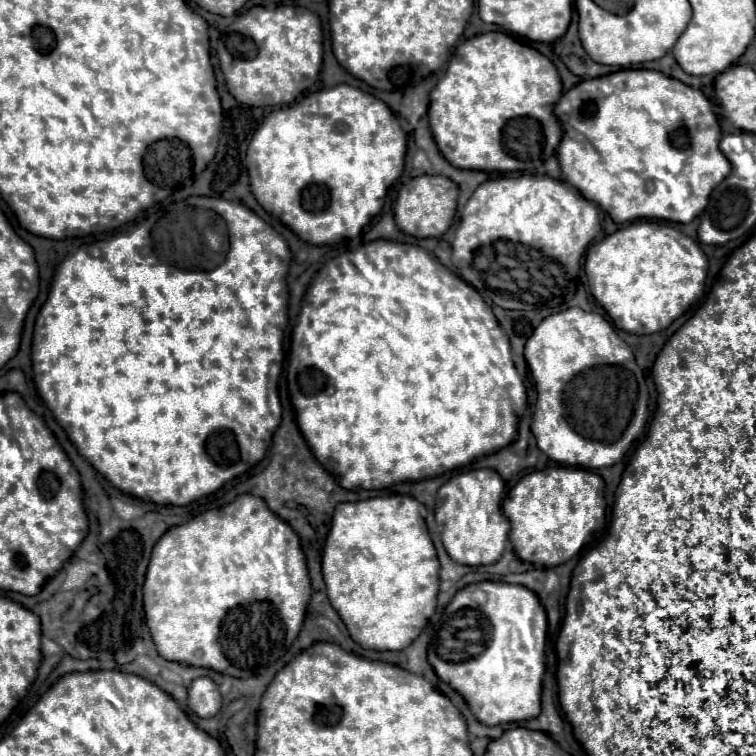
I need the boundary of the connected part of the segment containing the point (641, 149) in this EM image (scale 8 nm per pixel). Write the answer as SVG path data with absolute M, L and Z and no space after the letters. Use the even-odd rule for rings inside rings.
M625 69L601 76L601 78L591 78L591 80L583 80L577 86L573 86L571 90L567 90L561 100L555 106L555 116L559 118L563 129L563 138L557 148L557 158L561 169L561 177L565 182L569 182L571 186L575 186L587 200L599 204L613 222L623 224L623 222L631 222L631 220L667 220L667 222L679 222L679 224L687 224L693 218L697 218L707 202L709 202L709 194L713 192L713 188L731 172L731 164L729 160L723 156L723 152L719 150L719 140L721 140L721 128L716 114L713 112L711 102L701 90L695 90L675 78L669 78L665 74L657 70L649 69Z

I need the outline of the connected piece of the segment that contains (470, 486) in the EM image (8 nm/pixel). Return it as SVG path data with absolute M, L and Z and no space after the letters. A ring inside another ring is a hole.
M489 468L469 470L465 474L461 472L439 488L435 518L443 546L455 562L467 566L483 566L501 558L509 532L509 520L501 510L503 492L503 478Z

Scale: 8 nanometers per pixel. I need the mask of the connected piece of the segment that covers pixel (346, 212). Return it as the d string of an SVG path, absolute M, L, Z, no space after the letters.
M349 84L320 89L271 112L253 134L245 158L251 192L265 212L279 218L309 244L335 244L343 238L362 236L365 224L394 208L401 188L405 144L399 120L379 98Z

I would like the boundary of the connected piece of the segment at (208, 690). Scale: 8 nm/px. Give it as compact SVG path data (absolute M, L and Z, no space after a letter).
M203 676L195 678L189 686L189 708L199 716L199 718L213 718L219 708L221 708L221 694L217 684Z

